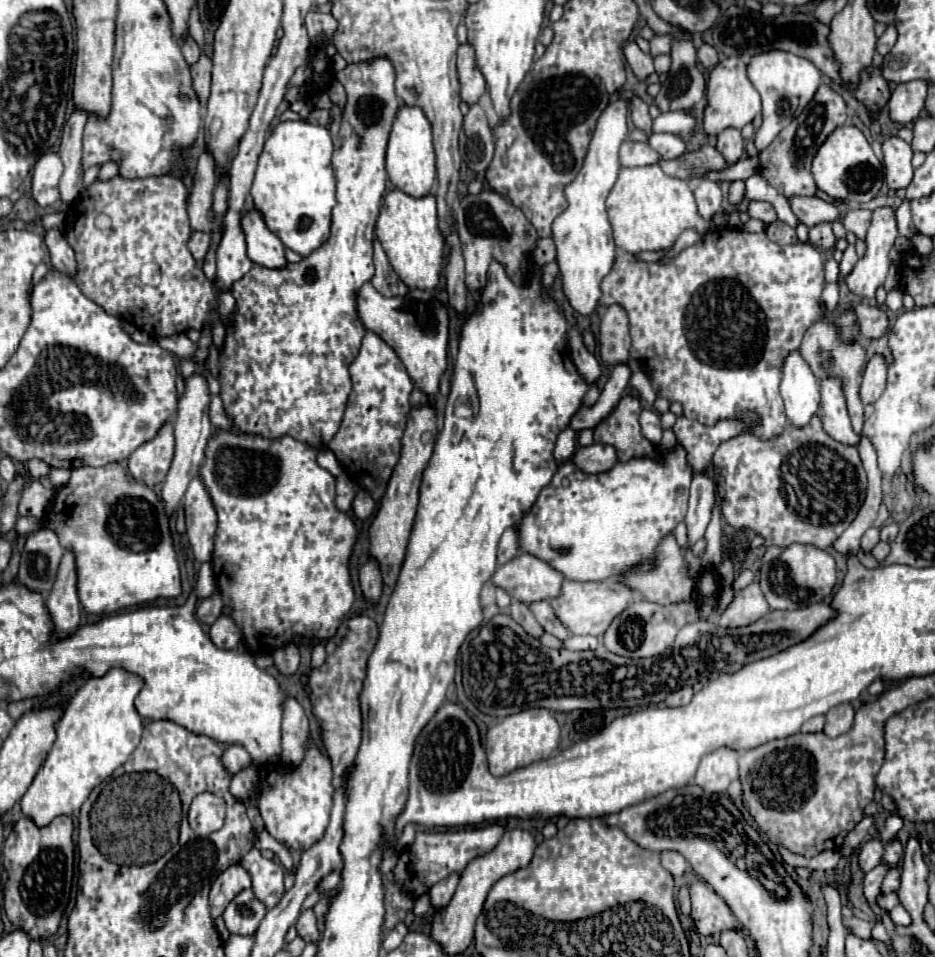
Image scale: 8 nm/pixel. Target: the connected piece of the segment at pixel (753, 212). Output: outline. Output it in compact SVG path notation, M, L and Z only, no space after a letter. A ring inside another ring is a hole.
M750 200L746 212L748 212L750 218L758 218L758 220L762 220L764 224L772 224L772 222L776 222L774 206L768 204L768 202L756 202L756 200Z

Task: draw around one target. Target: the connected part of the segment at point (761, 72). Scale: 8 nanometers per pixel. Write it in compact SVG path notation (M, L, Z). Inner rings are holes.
M776 50L776 52L762 52L752 56L746 66L746 74L748 74L748 80L754 84L754 88L762 96L762 126L754 134L754 146L760 152L784 128L784 118L792 120L814 98L822 82L822 72L810 60L804 60L784 50Z

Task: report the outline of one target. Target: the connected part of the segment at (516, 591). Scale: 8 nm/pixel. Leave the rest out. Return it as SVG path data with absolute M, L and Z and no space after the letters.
M522 552L516 560L498 566L492 582L504 588L512 598L530 604L560 596L564 576L548 562Z

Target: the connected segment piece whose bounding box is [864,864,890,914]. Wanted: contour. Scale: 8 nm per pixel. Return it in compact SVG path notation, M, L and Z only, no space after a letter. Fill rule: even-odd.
M876 866L874 870L870 870L866 876L864 876L864 896L868 898L868 902L870 902L870 906L872 906L872 910L876 912L876 914L884 914L876 904L874 904L874 898L876 898L876 894L880 892L880 886L882 886L882 878L884 878L884 874L886 874L886 870L888 870L890 866Z

